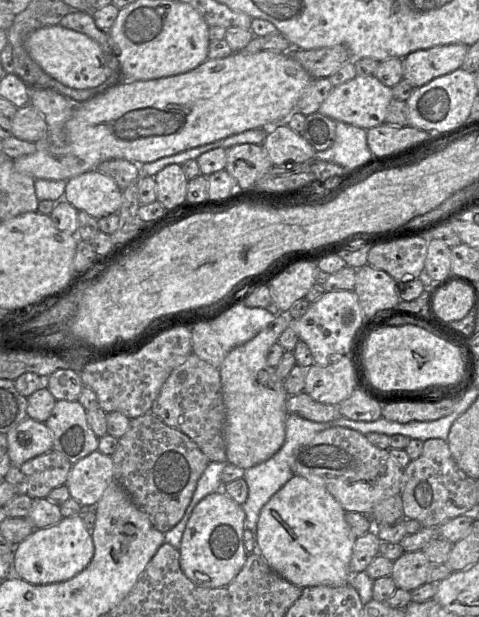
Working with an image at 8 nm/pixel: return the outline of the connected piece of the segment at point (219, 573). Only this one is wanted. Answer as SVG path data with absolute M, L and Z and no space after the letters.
M222 490L205 496L193 509L182 534L179 562L183 574L202 588L228 586L247 559L244 529L245 513L241 505Z

